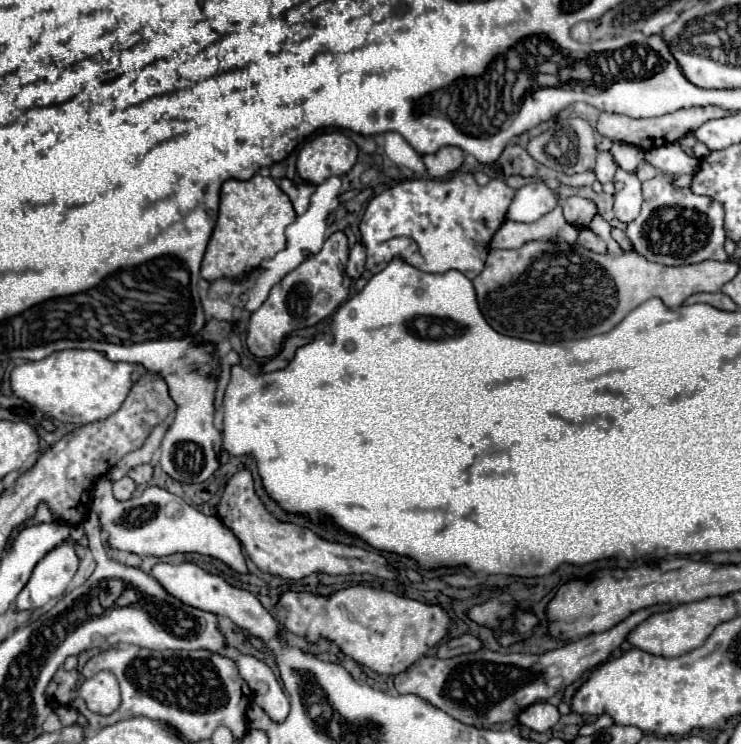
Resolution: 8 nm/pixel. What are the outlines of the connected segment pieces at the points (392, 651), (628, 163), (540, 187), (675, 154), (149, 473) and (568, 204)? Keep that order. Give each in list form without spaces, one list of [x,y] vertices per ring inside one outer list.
[[[367,585],[347,587],[331,597],[287,591],[281,595],[275,613],[285,619],[285,631],[291,631],[305,641],[325,637],[337,643],[347,657],[381,675],[403,673],[435,647],[451,627],[449,615],[439,605],[425,605]]]
[[[613,143],[611,153],[613,153],[617,165],[627,173],[633,173],[639,167],[639,163],[643,161],[643,151],[639,147],[633,147],[627,143]]]
[[[529,183],[517,189],[507,211],[507,221],[533,223],[557,205],[557,195],[545,183]]]
[[[667,143],[663,147],[655,147],[645,153],[645,161],[669,175],[695,175],[699,169],[699,159],[687,155],[679,143]]]
[[[139,465],[139,467],[135,467],[135,469],[129,471],[129,477],[131,477],[137,485],[147,483],[147,481],[153,477],[153,467],[151,467],[151,465]]]
[[[567,197],[563,201],[563,213],[571,225],[587,227],[598,213],[598,209],[593,201],[585,197]]]

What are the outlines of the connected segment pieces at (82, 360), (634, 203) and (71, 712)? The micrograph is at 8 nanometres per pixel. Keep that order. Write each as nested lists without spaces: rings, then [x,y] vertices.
[[[55,351],[41,361],[27,361],[11,371],[11,391],[41,409],[51,419],[85,425],[115,413],[127,397],[133,381],[129,363],[113,363],[101,351]]]
[[[635,175],[625,179],[625,187],[615,195],[615,217],[621,223],[631,223],[641,211],[641,181]]]
[[[57,707],[55,709],[55,715],[59,717],[61,725],[73,725],[73,723],[77,723],[79,711],[75,711],[73,707]]]

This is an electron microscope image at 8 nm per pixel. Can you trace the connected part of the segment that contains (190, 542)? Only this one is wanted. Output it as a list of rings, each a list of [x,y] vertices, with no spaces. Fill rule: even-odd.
[[[101,481],[93,489],[91,509],[97,511],[103,529],[109,533],[109,545],[113,549],[137,553],[141,557],[167,557],[173,553],[199,553],[223,561],[237,573],[247,573],[245,557],[237,537],[213,515],[203,515],[195,507],[187,505],[181,497],[159,489],[147,487],[143,495],[127,501],[117,501],[111,493],[111,483]]]

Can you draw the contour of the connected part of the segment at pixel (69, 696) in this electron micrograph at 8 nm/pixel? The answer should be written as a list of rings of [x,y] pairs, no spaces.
[[[59,669],[49,683],[45,697],[47,697],[49,705],[53,705],[53,707],[55,707],[55,703],[69,705],[77,697],[77,669],[73,669],[73,671]]]

